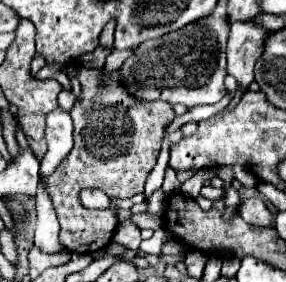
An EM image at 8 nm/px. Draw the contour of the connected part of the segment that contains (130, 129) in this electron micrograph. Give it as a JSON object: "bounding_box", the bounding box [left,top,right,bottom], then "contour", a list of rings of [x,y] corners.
{"bounding_box":[44,68,174,254],"contour":[[[80,68],[76,72],[76,78],[82,86],[82,98],[74,104],[70,116],[74,120],[74,148],[70,154],[58,164],[58,168],[44,180],[44,188],[54,204],[54,210],[58,214],[60,222],[60,244],[68,252],[74,254],[92,254],[104,246],[108,246],[118,222],[116,222],[116,212],[104,208],[104,210],[90,210],[82,206],[80,202],[80,192],[82,190],[102,190],[110,198],[130,198],[138,192],[144,190],[146,176],[154,168],[158,160],[158,152],[162,146],[162,134],[164,128],[174,120],[174,112],[170,104],[164,102],[148,102],[142,104],[134,100],[118,80],[118,72],[114,72],[106,84],[106,88],[100,88],[100,70],[94,68]]]}

